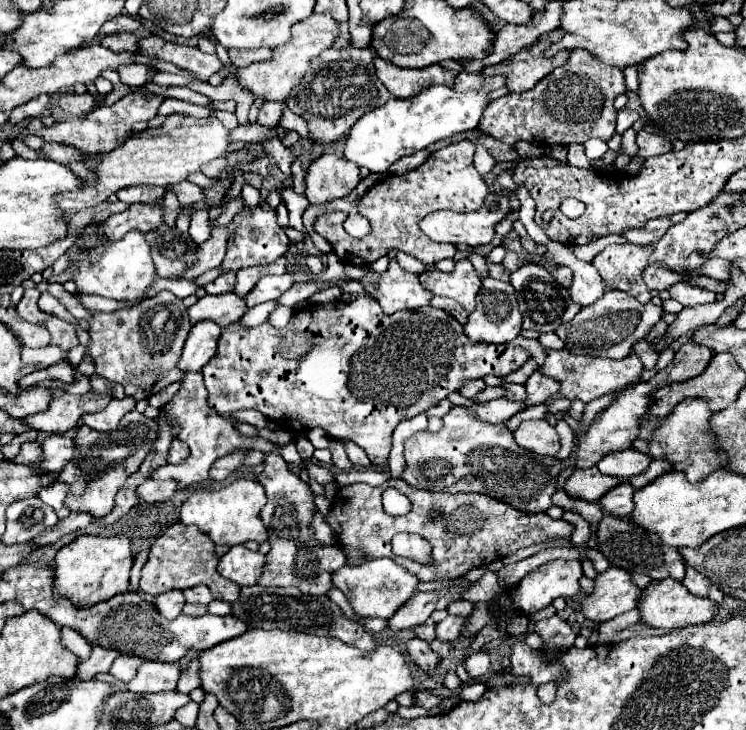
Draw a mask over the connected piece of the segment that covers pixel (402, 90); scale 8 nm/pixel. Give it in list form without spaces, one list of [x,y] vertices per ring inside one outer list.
[[[375,57],[373,63],[381,83],[389,89],[393,97],[399,97],[399,99],[413,97],[419,91],[419,87],[427,87],[435,83],[453,87],[457,77],[451,69],[445,69],[441,65],[429,65],[427,69],[401,69],[389,61],[383,61],[381,57]]]

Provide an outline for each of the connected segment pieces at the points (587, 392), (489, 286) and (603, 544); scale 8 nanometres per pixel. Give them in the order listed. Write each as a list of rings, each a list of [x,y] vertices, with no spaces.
[[[547,349],[547,361],[543,363],[543,373],[549,377],[555,377],[561,383],[561,393],[567,399],[597,399],[607,393],[623,389],[627,383],[641,381],[641,375],[645,373],[645,365],[635,357],[635,353],[629,353],[627,357],[615,361],[615,359],[603,359],[603,357],[589,357],[589,355],[573,355],[569,349],[553,351]]]
[[[491,277],[483,279],[483,285],[479,289],[477,297],[477,309],[469,315],[465,333],[469,341],[483,341],[483,343],[509,343],[521,333],[521,313],[515,299],[515,289],[511,283],[497,281]]]
[[[605,513],[599,529],[597,529],[597,551],[607,557],[607,561],[615,567],[623,567],[631,573],[643,573],[651,579],[667,579],[675,577],[681,581],[685,577],[685,561],[675,547],[667,547],[655,533],[639,527],[631,521],[631,517],[615,517]]]

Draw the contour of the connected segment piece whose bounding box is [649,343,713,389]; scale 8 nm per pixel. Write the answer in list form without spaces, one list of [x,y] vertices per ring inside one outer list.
[[[685,343],[675,353],[675,359],[663,371],[659,371],[653,379],[649,379],[649,383],[653,389],[659,389],[675,381],[687,381],[705,371],[711,355],[713,351],[706,346]]]

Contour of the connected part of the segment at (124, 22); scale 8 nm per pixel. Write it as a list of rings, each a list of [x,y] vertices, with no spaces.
[[[119,15],[119,17],[113,17],[113,19],[105,21],[103,27],[99,29],[99,35],[105,37],[105,35],[111,35],[111,33],[123,33],[123,31],[135,33],[139,29],[141,29],[141,21],[139,19],[133,19],[129,15]]]

